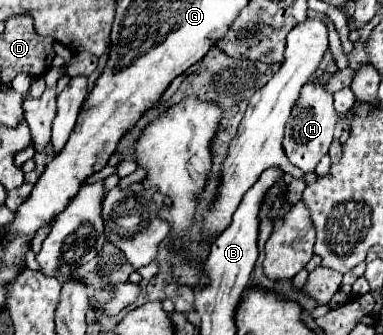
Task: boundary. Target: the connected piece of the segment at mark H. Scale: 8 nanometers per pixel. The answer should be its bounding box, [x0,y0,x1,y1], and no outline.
[285,79,337,173]

